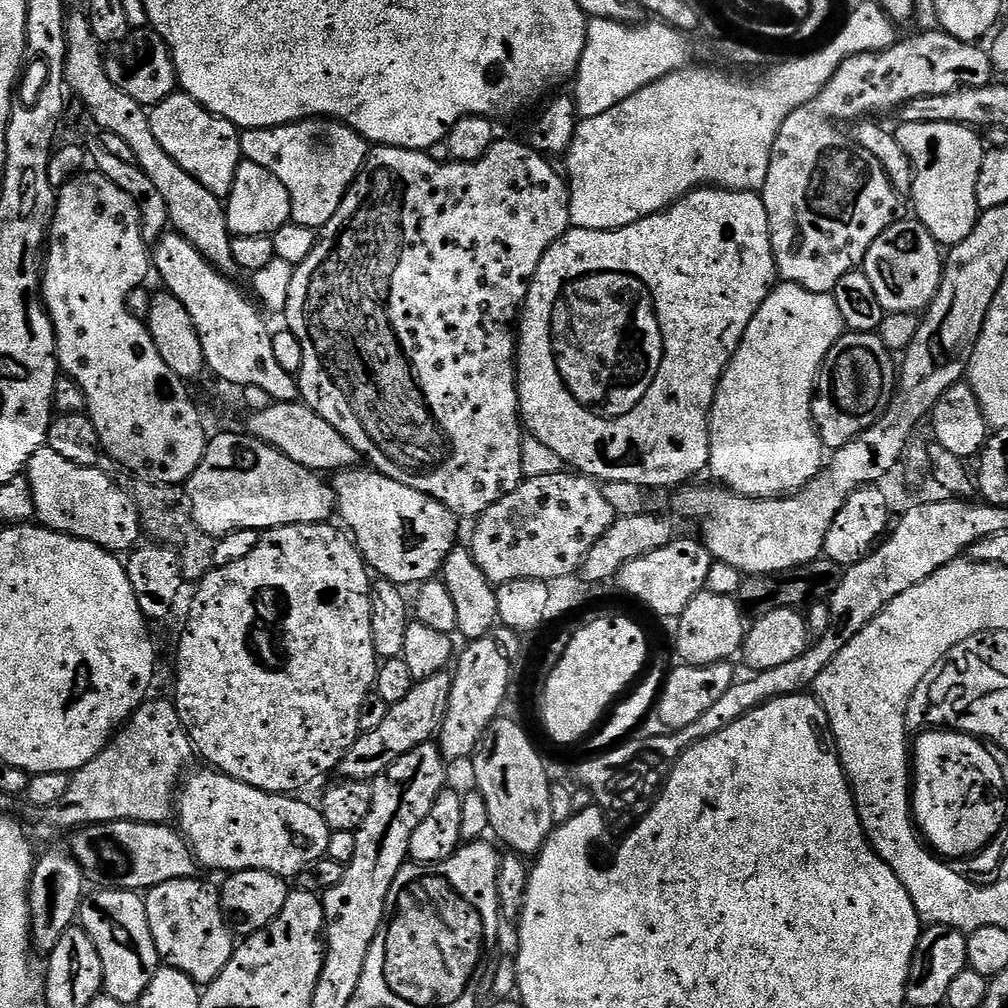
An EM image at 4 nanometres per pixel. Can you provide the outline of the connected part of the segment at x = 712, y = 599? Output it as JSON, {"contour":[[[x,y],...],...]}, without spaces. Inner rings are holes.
{"contour":[[[707,590],[699,592],[675,621],[676,652],[680,655],[679,659],[690,666],[710,666],[731,661],[731,656],[735,652],[737,655],[744,647],[746,620],[744,624],[743,614],[745,615],[741,605],[733,597]]]}

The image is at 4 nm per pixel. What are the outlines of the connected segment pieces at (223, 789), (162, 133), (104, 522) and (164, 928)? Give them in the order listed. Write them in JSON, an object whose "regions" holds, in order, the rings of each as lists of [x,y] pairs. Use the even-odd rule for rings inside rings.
{"regions":[[[[219,770],[207,771],[189,775],[179,785],[174,801],[178,831],[192,847],[201,869],[213,868],[223,874],[266,870],[296,878],[310,862],[327,857],[330,830],[315,803],[296,800],[300,798],[292,794],[258,790]]],[[[173,94],[148,112],[150,130],[154,130],[154,138],[158,138],[158,146],[186,170],[210,194],[226,198],[234,186],[234,174],[242,159],[240,154],[241,129],[223,120],[212,112],[206,111],[194,98],[183,94]]],[[[42,447],[30,458],[26,475],[30,482],[30,490],[36,507],[35,519],[41,525],[55,532],[65,532],[86,542],[94,542],[98,547],[113,554],[127,554],[137,547],[142,540],[140,515],[131,495],[119,488],[117,481],[103,467],[87,468],[78,466],[74,462],[66,462],[62,454],[54,454],[54,450]]],[[[200,878],[191,880],[175,880],[162,882],[162,886],[148,889],[144,896],[146,918],[150,922],[150,934],[154,938],[154,946],[158,950],[161,961],[174,970],[182,970],[182,974],[190,977],[197,986],[207,986],[226,970],[226,962],[230,962],[234,951],[234,933],[220,911],[220,893],[215,887],[203,884]]]]}

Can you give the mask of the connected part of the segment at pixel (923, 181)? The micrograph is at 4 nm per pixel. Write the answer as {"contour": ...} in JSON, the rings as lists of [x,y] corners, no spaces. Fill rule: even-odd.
{"contour":[[[918,122],[900,124],[897,129],[894,132],[896,140],[912,163],[910,200],[916,207],[915,219],[930,230],[937,244],[950,250],[962,242],[970,230],[974,230],[976,217],[982,211],[980,203],[976,201],[976,187],[986,145],[967,124]]]}

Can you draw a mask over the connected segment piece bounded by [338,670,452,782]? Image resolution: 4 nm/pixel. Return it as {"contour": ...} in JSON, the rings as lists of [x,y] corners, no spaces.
{"contour":[[[445,670],[425,680],[413,683],[410,694],[402,702],[391,705],[386,714],[386,722],[369,732],[361,732],[354,746],[340,759],[339,775],[345,780],[375,781],[398,758],[410,754],[418,746],[429,743],[439,733],[440,723],[444,721],[446,706],[450,702],[452,672]]]}

